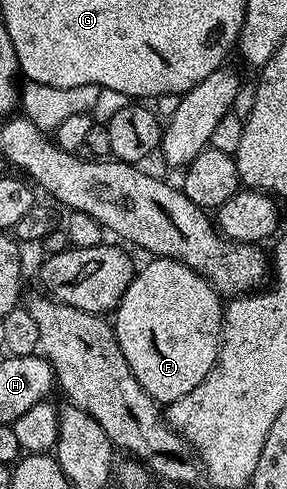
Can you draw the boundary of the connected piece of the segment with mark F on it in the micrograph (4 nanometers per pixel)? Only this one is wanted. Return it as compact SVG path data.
M169 257L148 259L141 269L139 266L130 287L126 287L114 316L116 338L122 347L122 355L126 355L126 363L130 363L130 371L134 371L138 383L156 402L171 403L182 399L182 395L190 395L190 391L194 391L206 375L210 375L220 350L224 305L216 288L190 267Z

